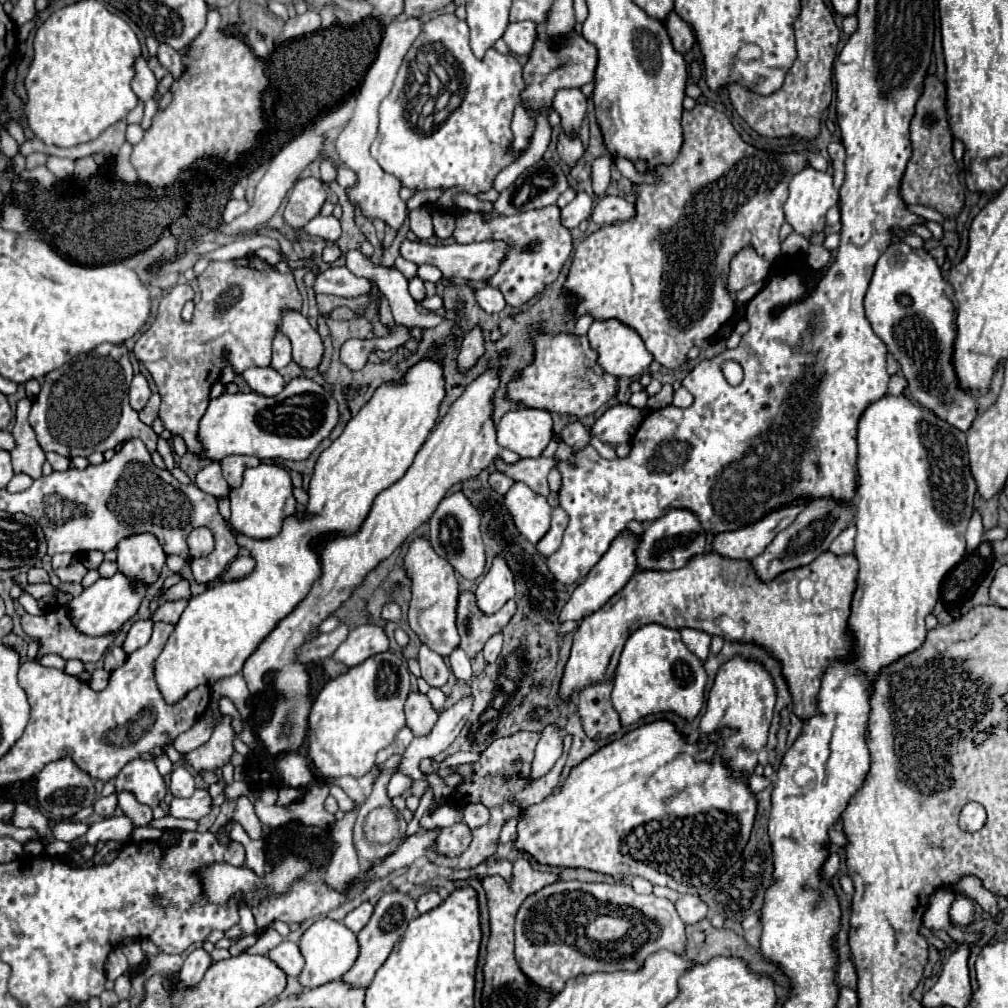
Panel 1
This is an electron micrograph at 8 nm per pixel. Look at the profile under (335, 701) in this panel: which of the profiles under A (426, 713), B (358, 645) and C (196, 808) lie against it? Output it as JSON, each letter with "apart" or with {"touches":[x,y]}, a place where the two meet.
{"A":{"touches":[404,710]},"B":{"touches":[368,658]},"C":"apart"}

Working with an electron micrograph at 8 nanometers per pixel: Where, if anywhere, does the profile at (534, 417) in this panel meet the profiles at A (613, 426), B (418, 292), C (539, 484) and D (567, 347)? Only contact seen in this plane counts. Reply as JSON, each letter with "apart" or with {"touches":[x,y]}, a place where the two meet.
{"A":"apart","B":"apart","C":{"touches":[531,457]},"D":{"touches":[536,408]}}

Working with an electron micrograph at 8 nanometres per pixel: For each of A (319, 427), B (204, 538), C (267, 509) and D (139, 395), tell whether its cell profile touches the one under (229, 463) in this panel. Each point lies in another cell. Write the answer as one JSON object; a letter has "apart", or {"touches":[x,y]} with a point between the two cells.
{"A":{"touches":[242,455]},"B":"apart","C":{"touches":[242,475]},"D":"apart"}

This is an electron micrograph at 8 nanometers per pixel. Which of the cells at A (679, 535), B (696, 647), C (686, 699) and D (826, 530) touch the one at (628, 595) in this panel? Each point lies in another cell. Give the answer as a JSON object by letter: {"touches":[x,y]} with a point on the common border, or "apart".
{"A":{"touches":[673,569]},"B":{"touches":[697,630]},"C":{"touches":[633,632]},"D":{"touches":[783,571]}}

